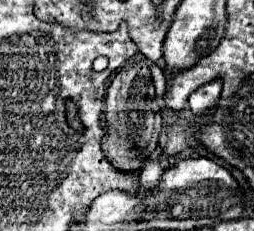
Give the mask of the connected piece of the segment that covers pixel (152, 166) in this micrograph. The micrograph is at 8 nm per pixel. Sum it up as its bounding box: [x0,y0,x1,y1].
[140,161,164,189]

